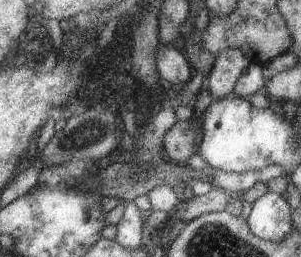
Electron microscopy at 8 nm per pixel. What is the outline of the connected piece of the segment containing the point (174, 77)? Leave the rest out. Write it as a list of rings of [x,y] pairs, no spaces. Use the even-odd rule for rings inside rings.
[[[179,45],[174,47],[157,46],[155,50],[155,68],[160,79],[168,83],[185,84],[190,78],[190,64]]]

